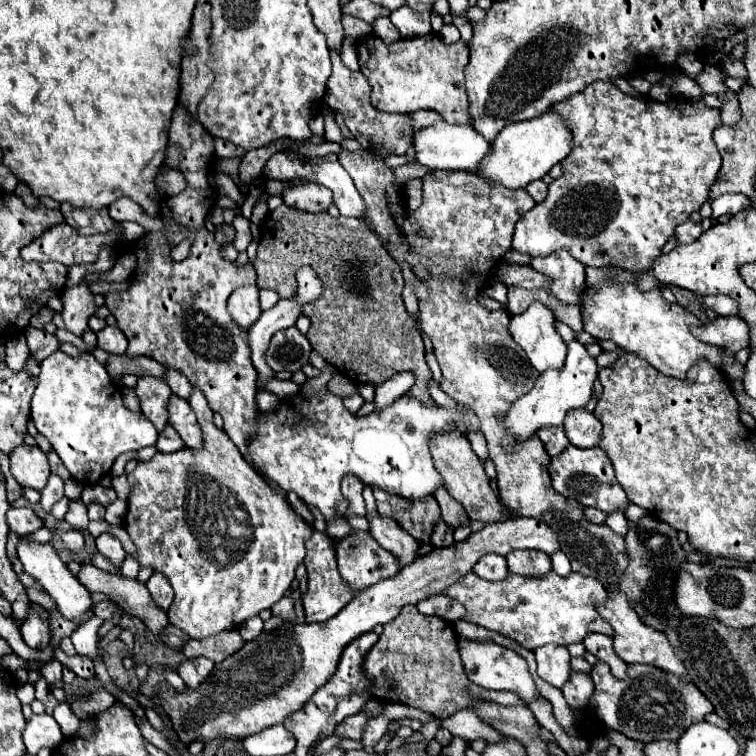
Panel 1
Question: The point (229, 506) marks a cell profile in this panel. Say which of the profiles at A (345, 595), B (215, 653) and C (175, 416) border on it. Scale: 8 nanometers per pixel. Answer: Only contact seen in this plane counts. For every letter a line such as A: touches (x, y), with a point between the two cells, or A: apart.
A: touches (305, 547)
B: touches (212, 634)
C: touches (198, 425)

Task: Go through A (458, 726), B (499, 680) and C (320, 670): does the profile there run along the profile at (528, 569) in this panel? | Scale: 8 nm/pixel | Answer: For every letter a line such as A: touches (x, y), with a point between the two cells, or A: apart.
A: apart
B: apart
C: touches (529, 549)

